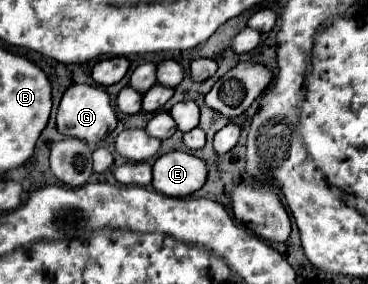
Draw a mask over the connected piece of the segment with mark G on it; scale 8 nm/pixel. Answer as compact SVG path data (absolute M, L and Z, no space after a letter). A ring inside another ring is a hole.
M71 85L57 109L57 131L67 137L81 139L85 143L99 143L107 133L111 133L117 125L115 111L111 107L109 95L97 85Z

